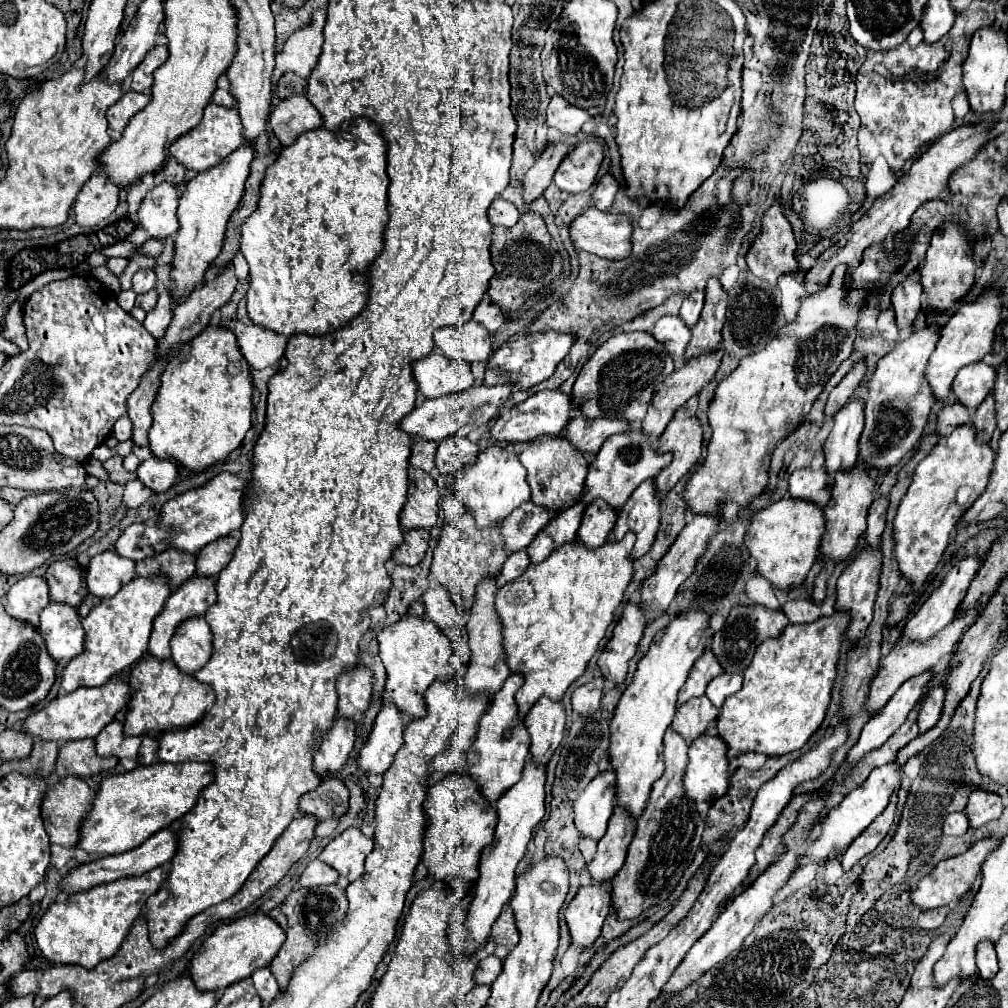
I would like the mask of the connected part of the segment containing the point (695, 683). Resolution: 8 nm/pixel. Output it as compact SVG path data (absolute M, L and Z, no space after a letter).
M706 649L706 653L694 663L694 669L690 671L690 677L686 681L686 685L680 689L678 693L678 705L684 705L686 701L694 699L694 697L702 697L708 683L722 675L722 667L718 665L714 653L710 653L710 649Z

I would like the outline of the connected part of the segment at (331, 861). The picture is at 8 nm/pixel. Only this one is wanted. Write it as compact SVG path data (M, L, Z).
M350 827L334 837L318 855L318 859L338 871L348 883L364 875L364 861L372 851L372 839L364 837L360 829Z

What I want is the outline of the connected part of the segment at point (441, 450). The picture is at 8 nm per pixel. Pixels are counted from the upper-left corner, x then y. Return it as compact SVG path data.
M446 437L436 451L436 469L442 475L460 473L466 465L472 465L476 461L478 451L478 445L472 443L468 437Z

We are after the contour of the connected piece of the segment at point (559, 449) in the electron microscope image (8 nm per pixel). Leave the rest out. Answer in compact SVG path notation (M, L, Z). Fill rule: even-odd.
M552 439L546 443L530 443L522 453L520 453L522 465L528 471L528 485L530 485L530 499L536 505L548 507L548 509L556 509L558 513L564 511L568 505L574 505L574 497L578 493L582 493L584 489L584 479L588 473L588 465L586 465L586 457L582 453L578 453L572 445L568 445L562 439Z

